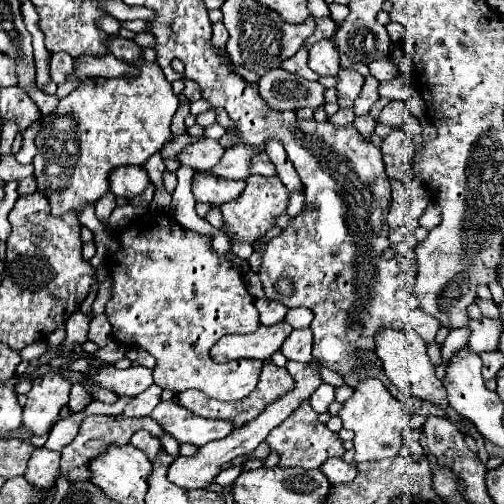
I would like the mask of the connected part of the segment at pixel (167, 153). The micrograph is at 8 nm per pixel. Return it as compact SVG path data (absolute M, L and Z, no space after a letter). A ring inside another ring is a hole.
M183 133L183 135L175 137L169 145L165 145L159 153L161 153L163 159L173 159L173 161L177 161L181 149L185 149L185 145L189 145L189 143L193 143L193 141L197 141L197 137L193 137L193 135L185 135L185 133Z

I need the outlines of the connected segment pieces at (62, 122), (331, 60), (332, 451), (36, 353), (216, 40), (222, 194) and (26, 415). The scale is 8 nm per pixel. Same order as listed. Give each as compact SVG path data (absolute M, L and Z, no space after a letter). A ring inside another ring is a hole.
M137 61L137 77L107 79L99 85L85 83L77 87L69 97L59 101L57 111L45 117L45 125L35 137L37 155L33 159L37 191L47 197L51 213L63 217L67 211L81 211L85 205L95 205L109 193L109 175L119 165L143 165L165 143L171 141L171 119L177 113L179 97L173 93L171 83L165 79L157 63Z
M321 39L317 41L317 45L309 47L309 67L319 75L339 73L339 51L333 39Z
M303 401L281 425L277 425L265 439L271 451L279 453L277 467L303 467L303 469L319 469L323 461L331 457L343 457L345 447L337 433L333 433L325 423L319 421L319 413Z
M39 341L39 343L33 343L33 345L25 347L25 349L21 349L21 351L19 351L19 355L21 355L21 359L23 359L23 361L31 361L31 359L41 357L45 351L47 351L47 343L45 343L45 341L43 341L43 343Z
M215 23L215 25L213 25L213 39L211 39L213 47L215 47L217 51L223 51L227 39L229 39L229 33L225 33L225 25L223 25L223 23Z
M199 171L193 177L191 189L193 189L197 203L221 205L221 203L227 203L227 201L239 197L241 191L245 189L245 181L229 181L229 179L221 179L211 173Z
M57 373L33 379L23 407L23 425L31 435L47 435L51 431L61 407L69 401L69 389L71 383Z

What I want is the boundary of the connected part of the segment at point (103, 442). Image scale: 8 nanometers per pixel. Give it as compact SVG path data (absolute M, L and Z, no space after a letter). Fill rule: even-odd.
M89 415L81 421L79 425L79 435L61 451L61 469L59 469L59 477L65 477L69 483L79 483L79 481L89 481L91 471L89 465L95 457L103 455L109 445L129 445L131 437L135 431L149 431L151 435L165 435L167 431L153 421L153 417L121 417L121 415Z

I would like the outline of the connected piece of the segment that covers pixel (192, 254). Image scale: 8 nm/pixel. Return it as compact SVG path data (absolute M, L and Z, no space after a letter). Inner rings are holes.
M167 221L167 223L139 223L139 225L129 225L125 231L121 231L119 235L119 251L111 257L109 261L109 271L113 275L113 297L111 301L105 305L105 313L109 317L109 323L113 327L113 339L121 345L127 345L127 347L141 347L141 349L147 349L155 359L157 359L157 365L153 369L153 379L157 385L161 385L163 389L173 389L175 395L185 391L185 389L199 389L203 391L207 397L213 397L213 399L219 399L219 401L241 401L245 399L257 385L259 381L259 373L261 373L261 361L229 361L229 363L215 363L209 355L211 347L225 335L231 335L231 333L251 333L259 327L259 313L255 309L255 299L247 293L245 289L245 283L243 283L243 277L231 269L231 263L225 259L225 257L217 257L213 251L211 251L211 237L201 237L185 227L181 227L179 223L175 221Z

